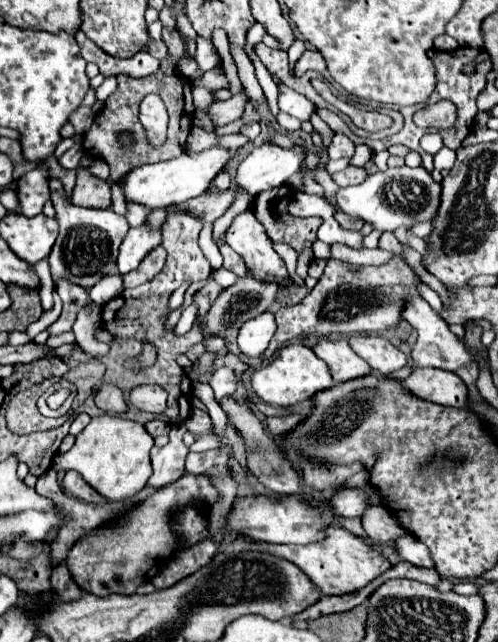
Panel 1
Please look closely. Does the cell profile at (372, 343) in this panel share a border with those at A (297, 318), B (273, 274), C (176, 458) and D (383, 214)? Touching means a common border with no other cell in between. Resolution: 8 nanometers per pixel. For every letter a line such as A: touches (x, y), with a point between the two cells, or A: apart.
A: touches (364, 334)
B: apart
C: apart
D: apart

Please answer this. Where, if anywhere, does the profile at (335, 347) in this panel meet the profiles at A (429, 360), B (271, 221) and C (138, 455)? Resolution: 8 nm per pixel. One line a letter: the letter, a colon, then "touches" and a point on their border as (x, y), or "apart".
A: apart
B: apart
C: apart

